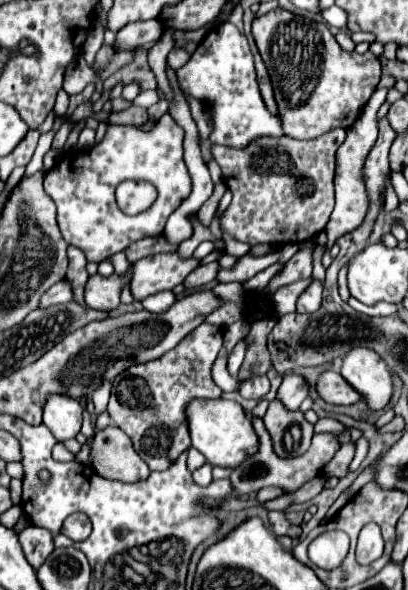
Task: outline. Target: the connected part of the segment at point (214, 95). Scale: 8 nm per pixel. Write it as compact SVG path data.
M224 22L214 26L204 38L204 42L198 44L188 64L178 70L178 80L182 90L186 90L192 98L210 104L214 112L214 132L210 136L212 144L244 148L252 144L252 140L258 140L260 136L284 134L280 118L266 108L260 96L254 58L248 40L234 24Z

